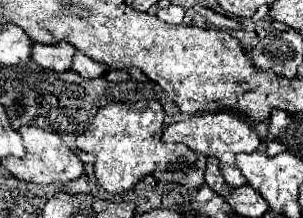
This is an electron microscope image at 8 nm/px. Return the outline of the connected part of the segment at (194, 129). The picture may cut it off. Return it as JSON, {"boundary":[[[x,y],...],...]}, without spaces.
{"boundary":[[[197,112],[197,114],[191,114],[185,120],[179,120],[179,122],[165,126],[163,140],[165,142],[183,142],[185,146],[189,146],[197,154],[219,158],[221,174],[229,182],[229,186],[233,186],[233,188],[247,184],[241,170],[235,166],[235,156],[239,152],[255,152],[261,146],[261,138],[259,138],[257,130],[253,128],[253,124],[249,124],[247,120],[241,120],[233,112]]]}

